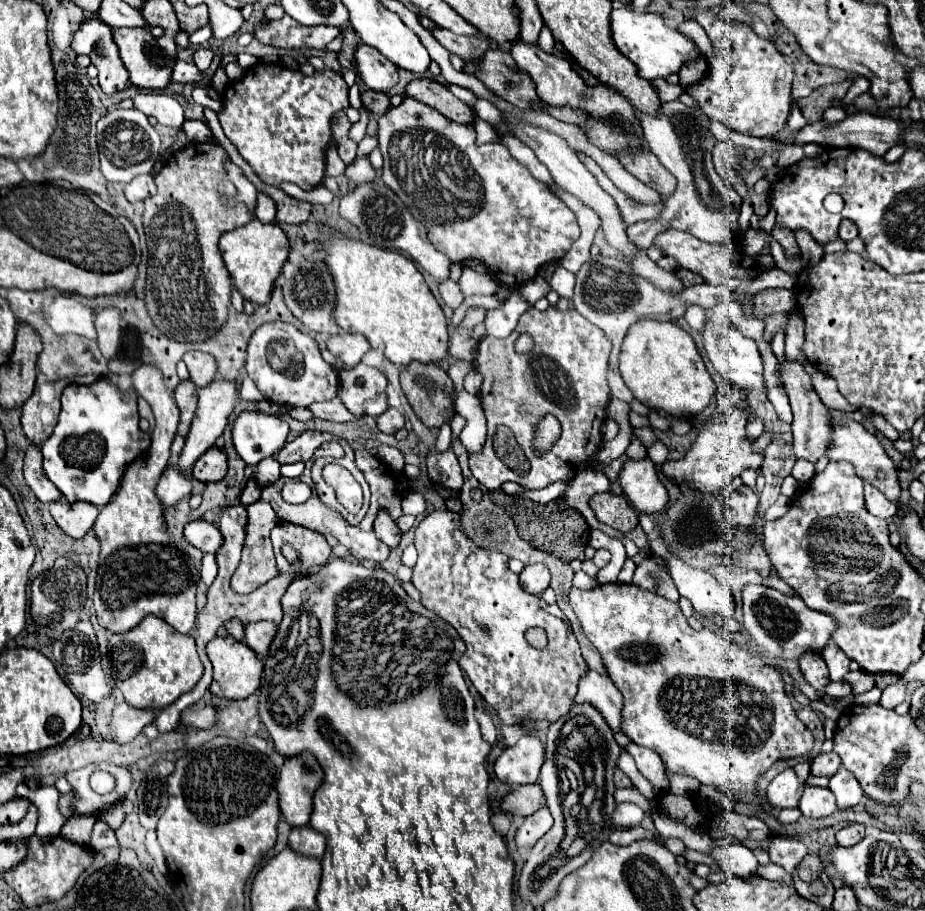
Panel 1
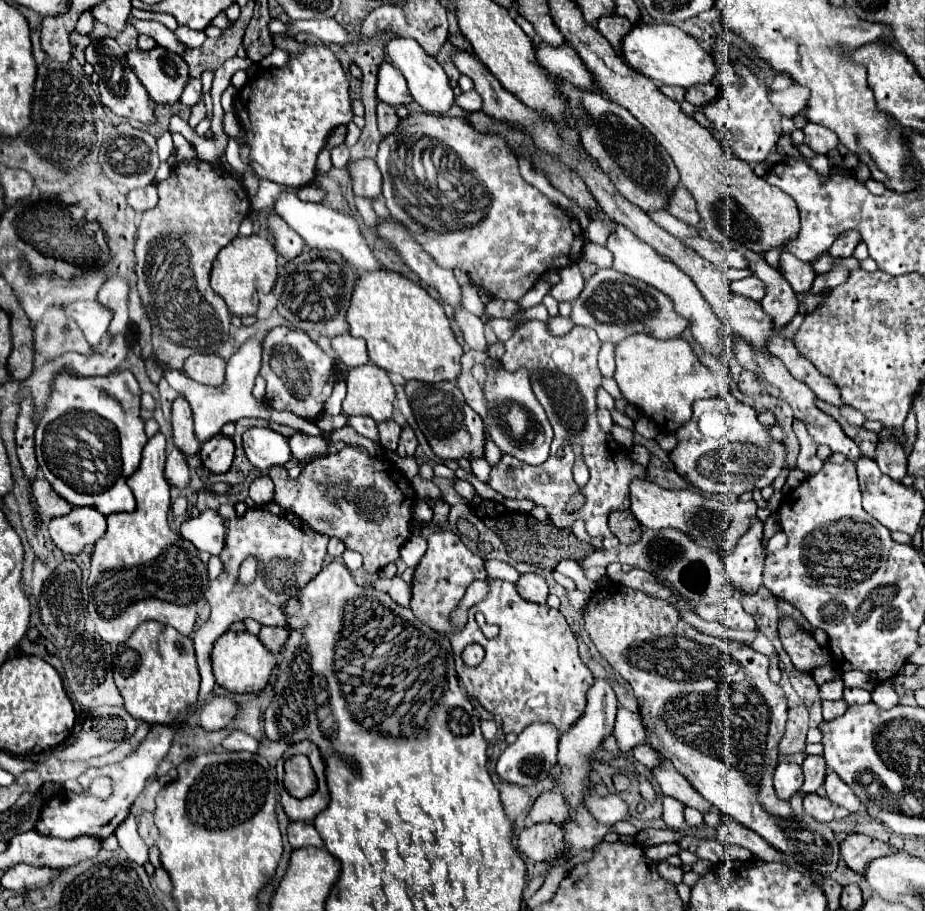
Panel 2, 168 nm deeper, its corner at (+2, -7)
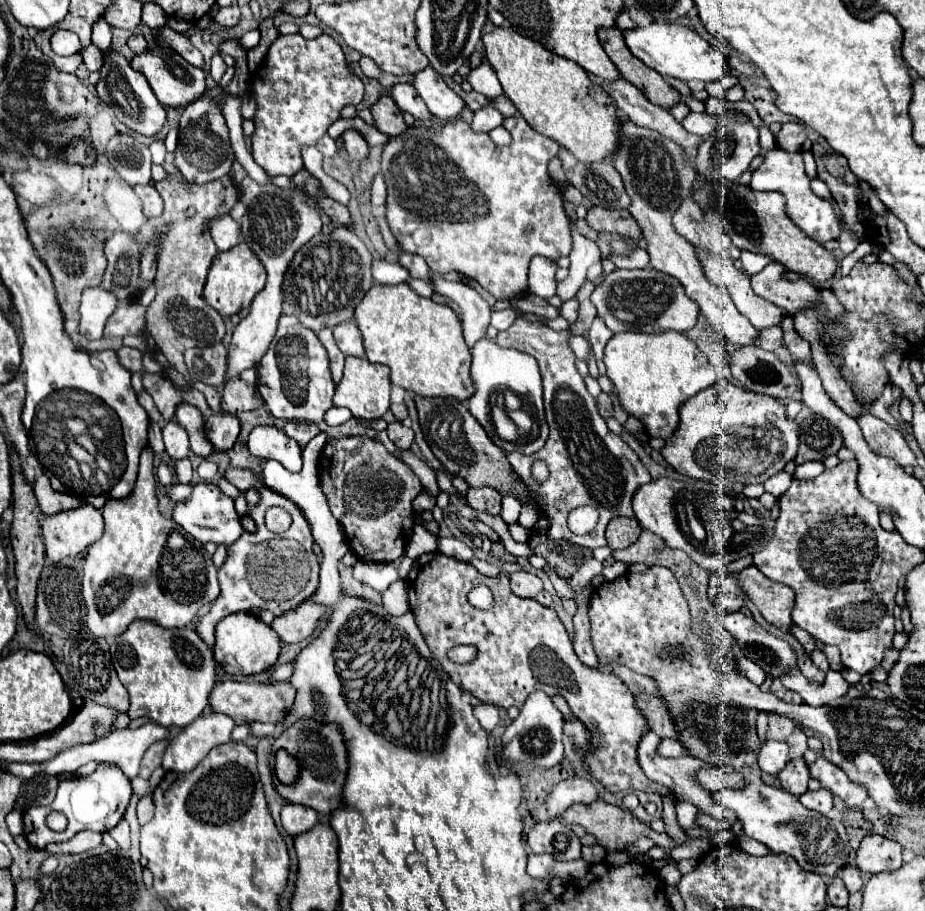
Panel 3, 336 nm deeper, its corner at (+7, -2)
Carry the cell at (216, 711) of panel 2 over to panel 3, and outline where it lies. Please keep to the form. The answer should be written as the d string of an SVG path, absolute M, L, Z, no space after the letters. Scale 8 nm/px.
M225 679L219 681L209 697L211 709L229 715L235 723L249 723L249 721L265 721L265 723L281 723L289 709L295 703L295 687L287 681L283 683L257 683L257 681L233 681Z

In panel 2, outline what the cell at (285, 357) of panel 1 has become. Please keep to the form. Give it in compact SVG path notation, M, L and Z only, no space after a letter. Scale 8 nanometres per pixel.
M286 326L274 328L262 340L262 368L260 376L266 380L266 404L274 410L292 412L304 420L320 418L324 402L332 394L332 386L338 380L334 360L320 350L308 334L290 330Z

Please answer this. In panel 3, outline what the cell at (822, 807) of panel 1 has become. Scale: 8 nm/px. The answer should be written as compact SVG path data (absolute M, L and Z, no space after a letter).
M819 789L819 791L807 791L799 797L799 801L817 813L827 815L833 809L833 795L829 789Z

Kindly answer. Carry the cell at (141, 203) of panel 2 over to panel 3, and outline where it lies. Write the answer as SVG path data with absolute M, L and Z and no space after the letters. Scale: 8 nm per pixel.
M151 183L149 185L137 185L133 189L139 195L139 199L143 201L143 215L145 217L159 217L163 213L163 199Z

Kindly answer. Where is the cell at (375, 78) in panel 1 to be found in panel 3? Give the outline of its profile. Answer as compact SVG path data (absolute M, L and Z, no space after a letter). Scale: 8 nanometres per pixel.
M401 83L393 85L391 97L401 107L401 111L411 113L415 119L419 119L419 121L431 121L433 119L431 111L423 103L423 99L417 95L417 91L415 91L413 85L409 85L409 83L405 83L405 85L401 85Z

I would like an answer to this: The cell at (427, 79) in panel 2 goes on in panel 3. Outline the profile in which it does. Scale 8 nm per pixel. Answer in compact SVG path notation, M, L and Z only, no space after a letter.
M431 67L415 75L413 87L417 89L419 97L425 101L429 111L439 119L457 119L465 107L465 101L457 97L457 93L451 87L447 87L441 75L435 73Z

